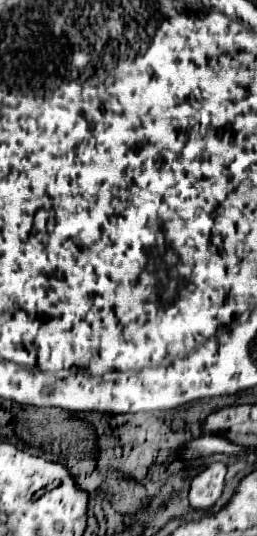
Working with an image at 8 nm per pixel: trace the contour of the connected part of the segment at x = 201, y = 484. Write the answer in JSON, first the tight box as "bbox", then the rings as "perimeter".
{"bbox":[189,463,227,511],"perimeter":[[[213,463],[203,469],[193,481],[189,491],[189,501],[193,509],[211,511],[223,493],[223,477],[227,467],[223,463]]]}

